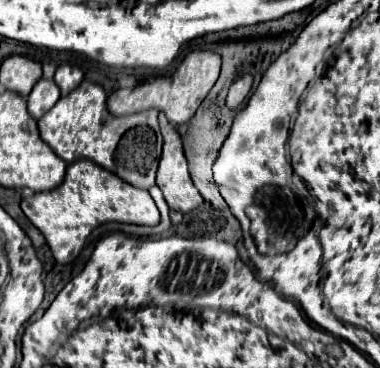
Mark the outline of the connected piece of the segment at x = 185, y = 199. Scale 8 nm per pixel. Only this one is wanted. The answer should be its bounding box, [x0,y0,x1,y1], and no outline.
[155,114,203,214]

